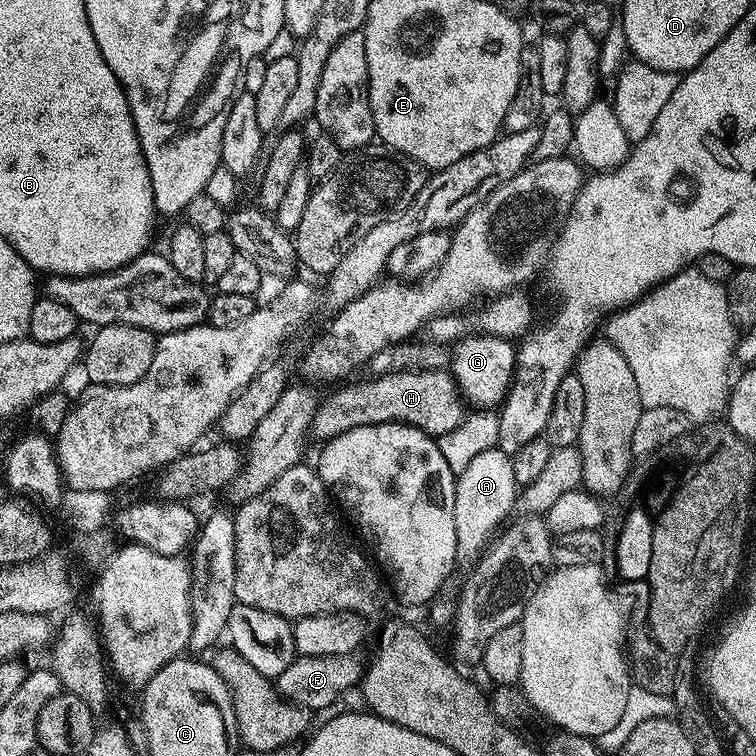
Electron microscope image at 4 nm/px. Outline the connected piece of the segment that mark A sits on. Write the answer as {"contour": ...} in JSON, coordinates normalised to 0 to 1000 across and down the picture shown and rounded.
{"contour":[[[659,590],[632,601],[622,615],[604,628],[602,636],[603,751],[611,754],[610,758],[618,759],[630,750],[647,712],[668,692],[667,685],[677,669],[681,671],[685,661],[685,642],[680,632],[676,602]]]}

